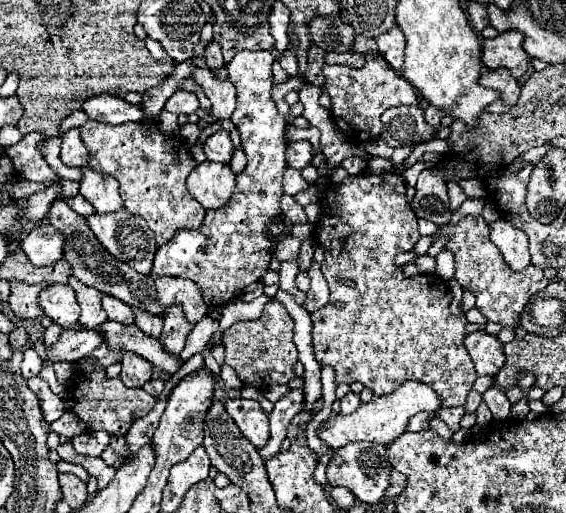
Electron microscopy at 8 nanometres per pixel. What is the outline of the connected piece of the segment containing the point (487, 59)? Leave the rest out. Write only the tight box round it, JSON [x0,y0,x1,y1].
[482,30,530,80]

